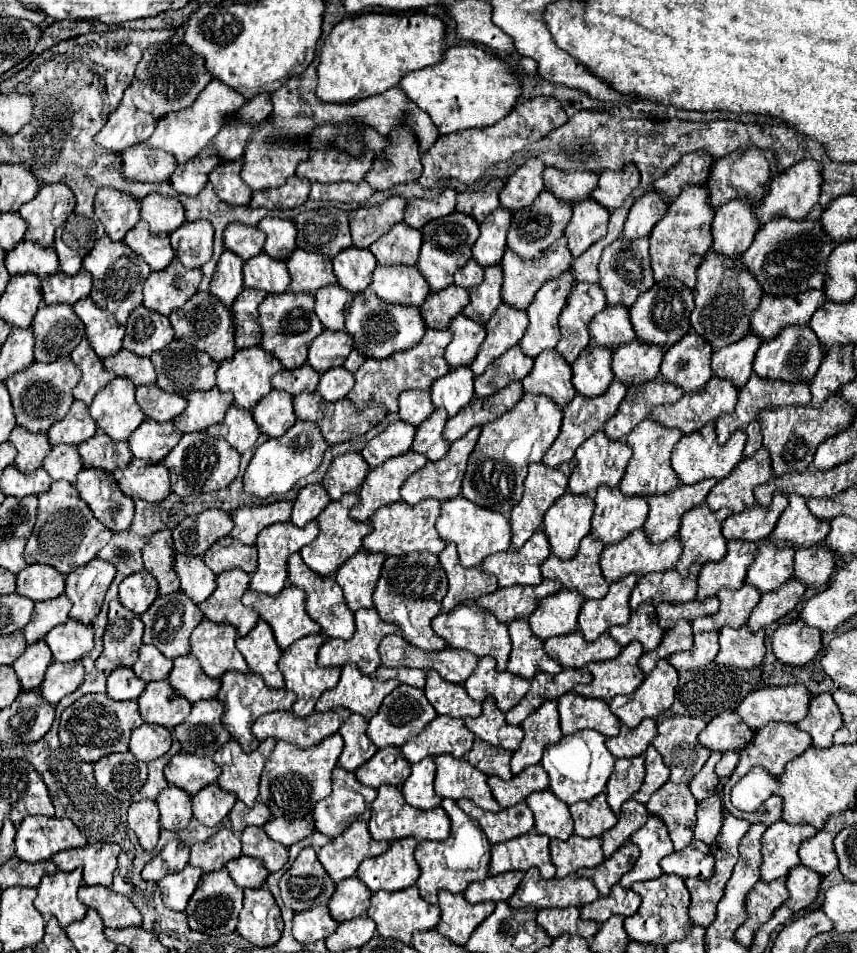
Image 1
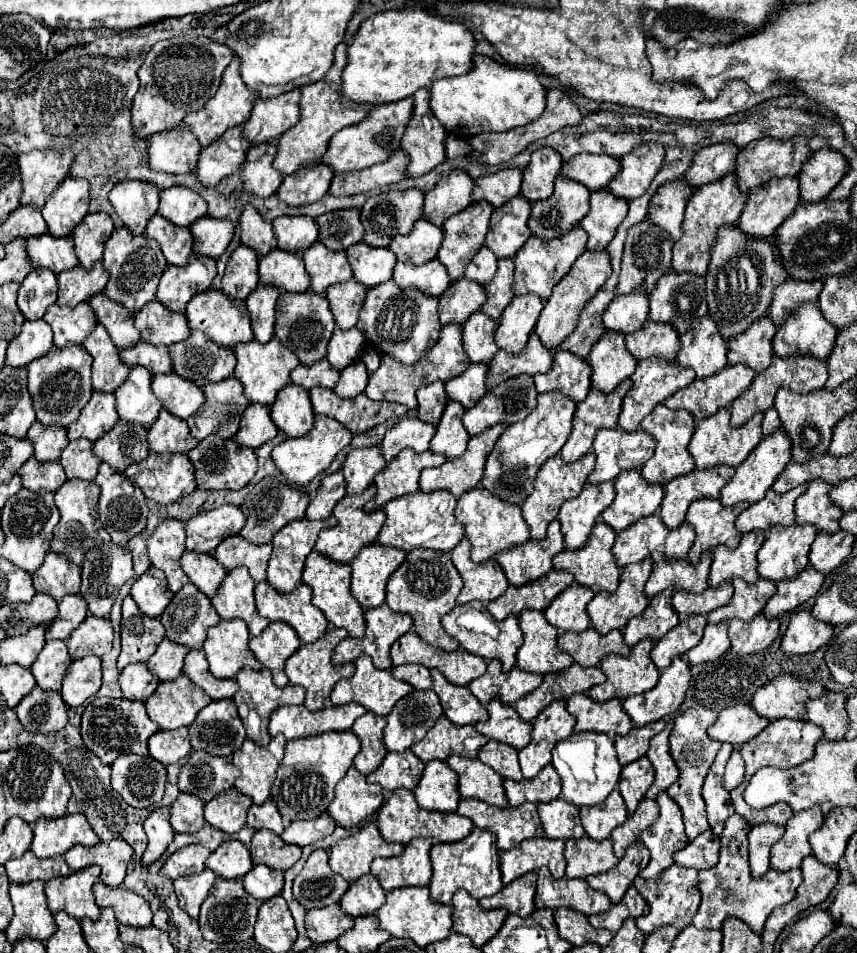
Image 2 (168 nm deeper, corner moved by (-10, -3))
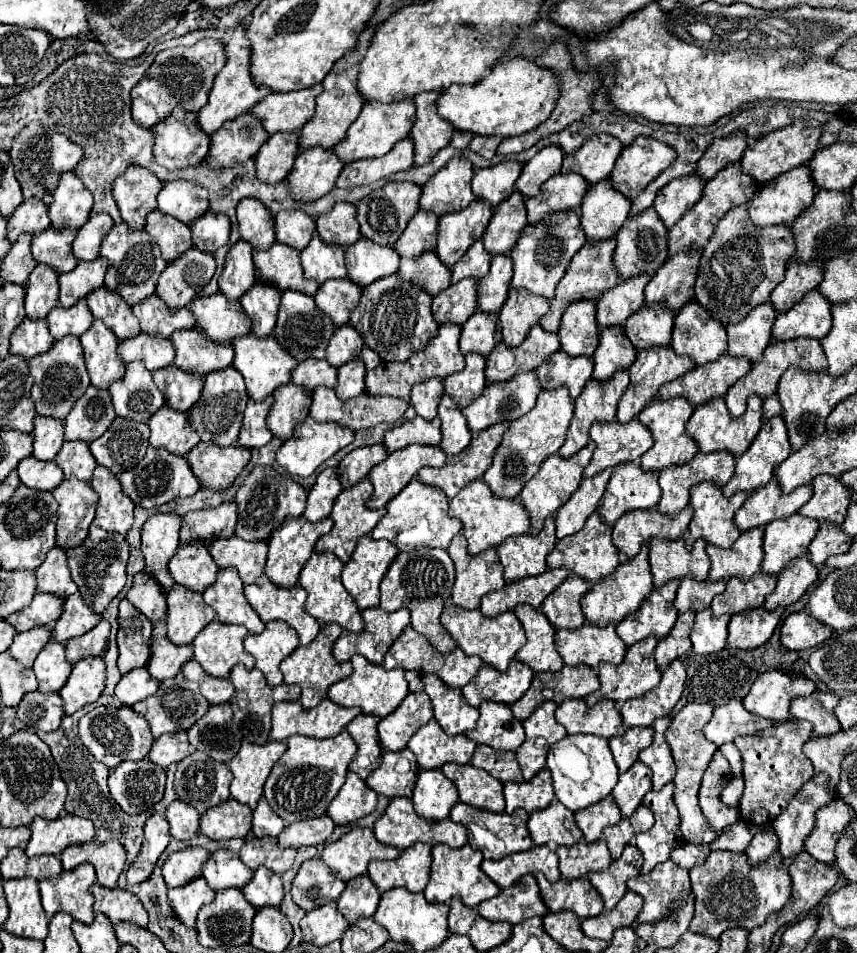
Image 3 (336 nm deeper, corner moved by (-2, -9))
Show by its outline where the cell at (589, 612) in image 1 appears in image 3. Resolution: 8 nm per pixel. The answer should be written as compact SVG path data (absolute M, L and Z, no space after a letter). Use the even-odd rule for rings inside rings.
M643 543L641 551L635 555L635 559L621 563L615 573L601 583L593 585L587 595L581 599L581 607L585 613L585 619L595 627L607 627L609 623L619 623L623 617L637 611L643 601L651 595L651 573L649 573L649 545Z

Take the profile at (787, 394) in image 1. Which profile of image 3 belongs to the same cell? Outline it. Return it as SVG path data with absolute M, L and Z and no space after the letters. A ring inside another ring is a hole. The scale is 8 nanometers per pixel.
M791 339L791 341L783 341L783 343L771 343L765 349L763 359L753 365L753 369L747 373L747 377L739 379L739 383L735 383L731 387L731 391L727 391L725 403L727 403L727 409L729 409L731 417L741 417L745 413L749 395L759 395L761 399L771 397L777 391L777 383L779 383L781 375L789 367L797 367L799 371L805 371L805 373L809 373L809 371L813 371L813 373L825 371L827 361L825 361L825 353L821 349L821 343L815 341L815 339Z

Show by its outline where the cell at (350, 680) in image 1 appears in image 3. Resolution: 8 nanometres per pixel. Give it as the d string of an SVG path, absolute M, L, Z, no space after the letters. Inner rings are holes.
M355 655L351 657L351 665L353 665L353 673L349 675L349 679L337 681L335 685L329 687L327 697L331 701L335 701L337 705L343 707L361 707L363 713L367 715L377 715L379 719L387 717L391 711L395 711L399 707L399 703L407 697L407 681L403 677L403 669L393 669L393 671L385 671L381 665L373 665L367 659Z

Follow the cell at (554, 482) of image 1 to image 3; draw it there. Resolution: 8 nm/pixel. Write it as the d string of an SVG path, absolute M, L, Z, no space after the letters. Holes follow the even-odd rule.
M551 455L543 461L541 469L535 473L535 477L523 487L521 491L521 503L523 507L527 509L529 513L529 519L531 519L531 533L539 533L543 529L543 521L557 513L557 509L561 505L567 503L567 499L573 495L573 491L579 487L581 483L581 473L583 473L583 467L579 463L579 457L569 457L569 459L563 459L559 455Z

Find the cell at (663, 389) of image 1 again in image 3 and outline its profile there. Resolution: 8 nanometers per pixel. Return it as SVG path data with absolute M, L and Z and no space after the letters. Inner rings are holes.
M649 347L637 353L635 363L629 369L629 377L631 383L627 387L627 391L621 395L619 399L619 409L617 409L617 421L619 423L629 423L631 419L635 419L655 397L661 385L679 379L681 375L685 375L687 371L691 371L691 367L695 367L695 363L691 363L691 359L687 357L679 357L675 355L675 351L671 351L671 347Z

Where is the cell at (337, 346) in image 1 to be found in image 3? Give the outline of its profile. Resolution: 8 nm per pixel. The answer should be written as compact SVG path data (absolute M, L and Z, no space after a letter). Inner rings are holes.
M343 325L343 327L335 329L335 333L327 345L327 357L325 359L335 369L339 369L347 361L359 357L361 349L363 349L363 337L351 325Z

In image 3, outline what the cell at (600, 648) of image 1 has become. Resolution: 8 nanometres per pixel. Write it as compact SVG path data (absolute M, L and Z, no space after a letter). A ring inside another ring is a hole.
M585 623L575 631L559 629L555 633L555 647L567 665L597 667L601 661L619 665L625 657L627 645L611 627L591 627Z

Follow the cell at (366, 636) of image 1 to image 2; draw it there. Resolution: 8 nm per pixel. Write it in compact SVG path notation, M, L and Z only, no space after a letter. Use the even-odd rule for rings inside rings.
M385 603L365 611L367 629L361 639L347 637L339 641L333 653L333 663L349 663L359 655L369 655L377 669L391 669L393 663L389 659L391 645L405 635L413 627L413 619L407 613L395 613Z

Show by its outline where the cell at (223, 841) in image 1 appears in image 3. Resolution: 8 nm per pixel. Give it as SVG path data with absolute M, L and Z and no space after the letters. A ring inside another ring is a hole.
M219 849L211 853L207 863L203 863L203 877L207 879L209 887L219 891L227 887L241 889L249 883L253 871L241 863L239 855L231 849Z

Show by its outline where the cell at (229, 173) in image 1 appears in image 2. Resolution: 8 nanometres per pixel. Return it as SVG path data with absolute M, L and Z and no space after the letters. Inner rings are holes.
M275 141L259 143L247 151L247 161L241 167L245 189L257 197L273 195L283 181L283 173L277 173L271 165L271 157L275 157Z

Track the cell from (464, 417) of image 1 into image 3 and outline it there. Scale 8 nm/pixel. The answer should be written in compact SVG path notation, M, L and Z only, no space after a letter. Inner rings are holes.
M517 373L513 379L505 381L505 383L493 383L493 385L487 385L483 395L477 397L469 407L463 409L463 415L469 423L469 429L471 433L479 433L499 421L515 421L523 415L527 415L533 407L535 407L535 401L537 401L537 395L541 393L541 387L539 387L539 381L535 379L535 373Z

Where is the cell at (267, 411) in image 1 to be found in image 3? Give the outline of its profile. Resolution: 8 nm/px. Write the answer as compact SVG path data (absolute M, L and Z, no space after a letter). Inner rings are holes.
M287 383L273 391L273 405L267 415L267 427L271 433L287 441L295 431L295 423L301 423L309 417L311 407L311 391L303 391L303 387L295 387Z

